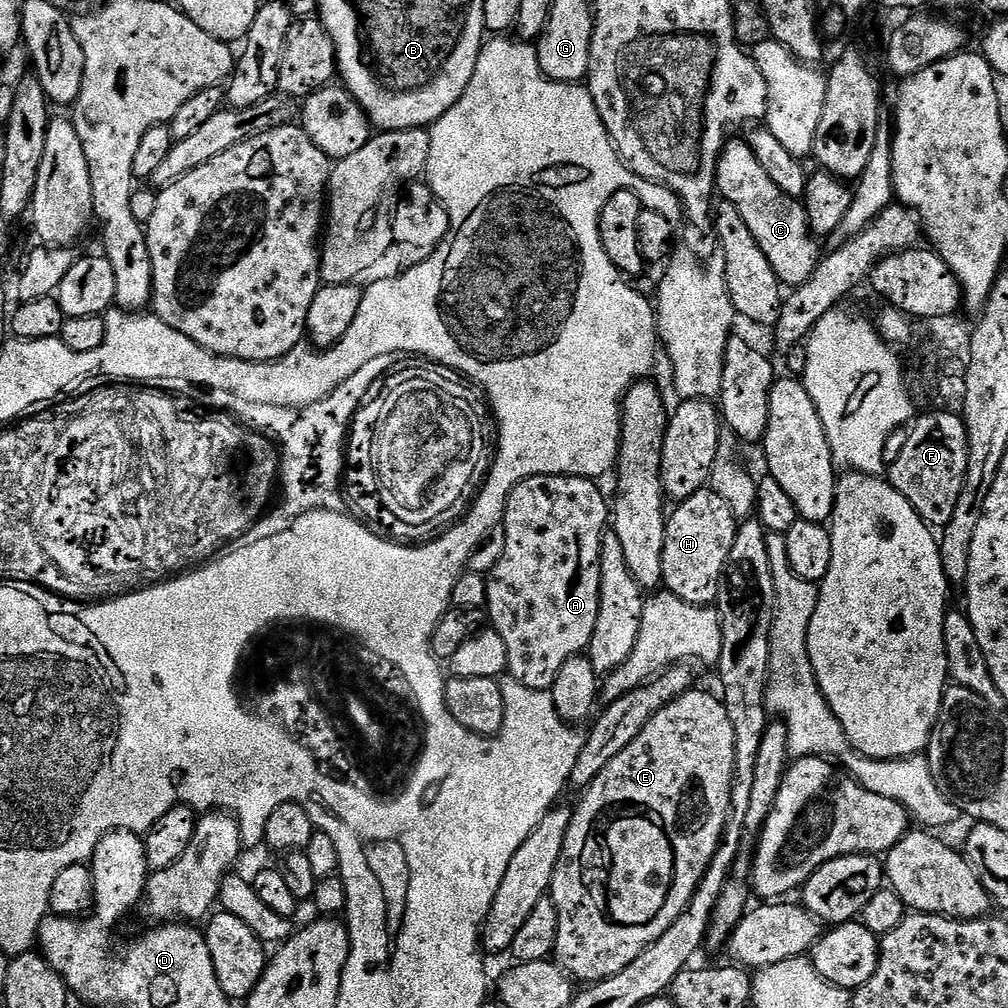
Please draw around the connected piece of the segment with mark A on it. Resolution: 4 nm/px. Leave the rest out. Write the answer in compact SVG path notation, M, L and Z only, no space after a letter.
M531 476L522 481L513 492L508 495L508 505L504 511L502 533L504 532L504 549L492 568L492 573L487 573L488 589L486 598L487 619L490 621L491 631L497 632L506 645L506 658L508 659L507 675L522 686L533 688L539 692L551 689L553 682L558 678L562 666L571 657L581 655L587 649L594 634L594 626L598 622L598 606L600 605L600 547L602 538L610 524L610 504L604 501L600 488L595 479L586 476Z

